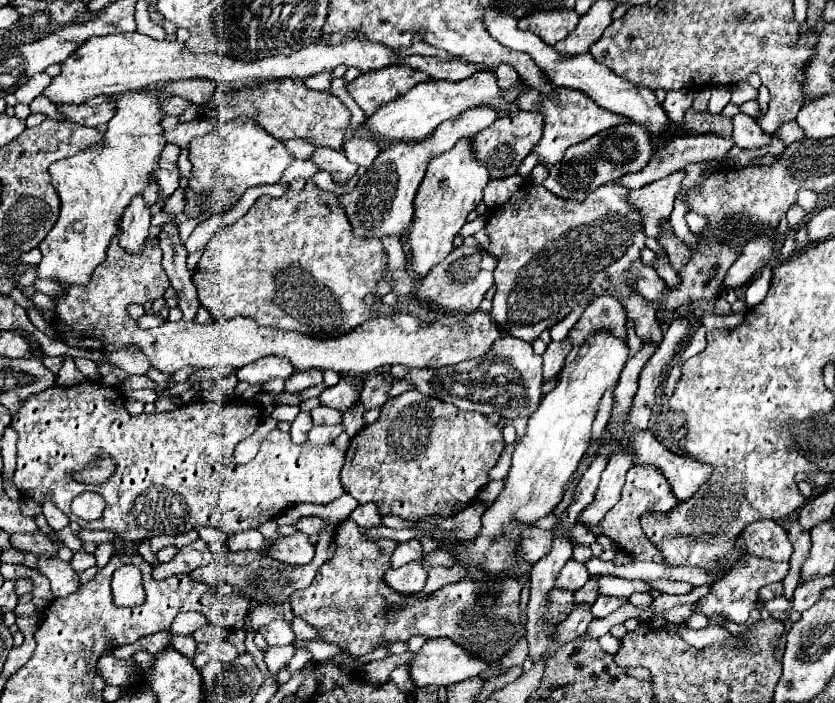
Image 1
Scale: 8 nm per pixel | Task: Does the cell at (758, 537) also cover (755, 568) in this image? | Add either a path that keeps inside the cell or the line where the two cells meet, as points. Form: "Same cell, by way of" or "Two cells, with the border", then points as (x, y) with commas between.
Two cells, with the border (740, 561), (745, 561), (747, 559), (747, 556), (755, 555), (756, 557), (769, 559), (775, 562), (789, 562)

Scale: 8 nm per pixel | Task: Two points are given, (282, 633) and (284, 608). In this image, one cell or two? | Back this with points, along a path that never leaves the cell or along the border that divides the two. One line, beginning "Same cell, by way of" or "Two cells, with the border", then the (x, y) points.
Two cells, with the border (259, 632), (259, 630), (261, 630), (262, 627), (265, 627), (266, 625), (272, 623), (272, 621), (278, 619), (283, 619), (284, 621), (290, 622)

